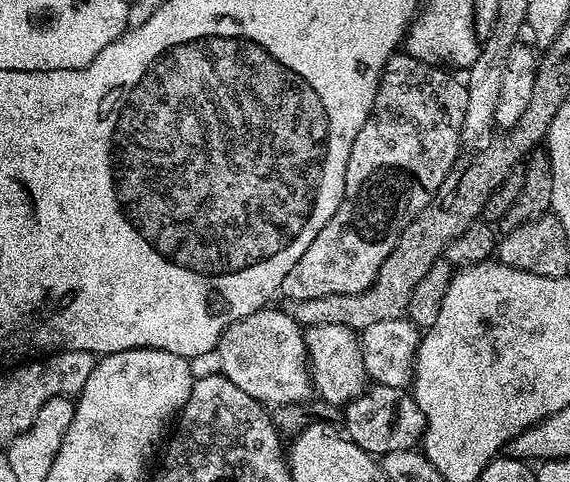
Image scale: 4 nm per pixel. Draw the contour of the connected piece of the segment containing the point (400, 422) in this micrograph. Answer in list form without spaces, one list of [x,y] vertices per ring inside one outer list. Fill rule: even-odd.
[[[368,386],[362,395],[347,404],[342,415],[343,423],[347,426],[347,438],[376,457],[393,453],[395,450],[418,448],[423,438],[423,430],[427,428],[427,422],[414,394],[402,387]]]

